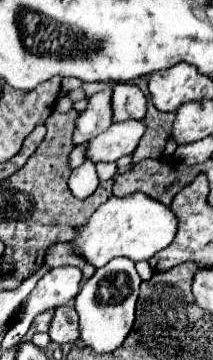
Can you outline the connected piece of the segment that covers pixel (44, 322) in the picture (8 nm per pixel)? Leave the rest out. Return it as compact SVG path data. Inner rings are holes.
M44 311L44 313L38 313L38 315L34 317L34 323L32 323L32 327L30 327L28 335L24 337L24 341L28 341L28 339L30 339L36 331L48 331L50 321L52 321L52 315L54 315L54 311Z

